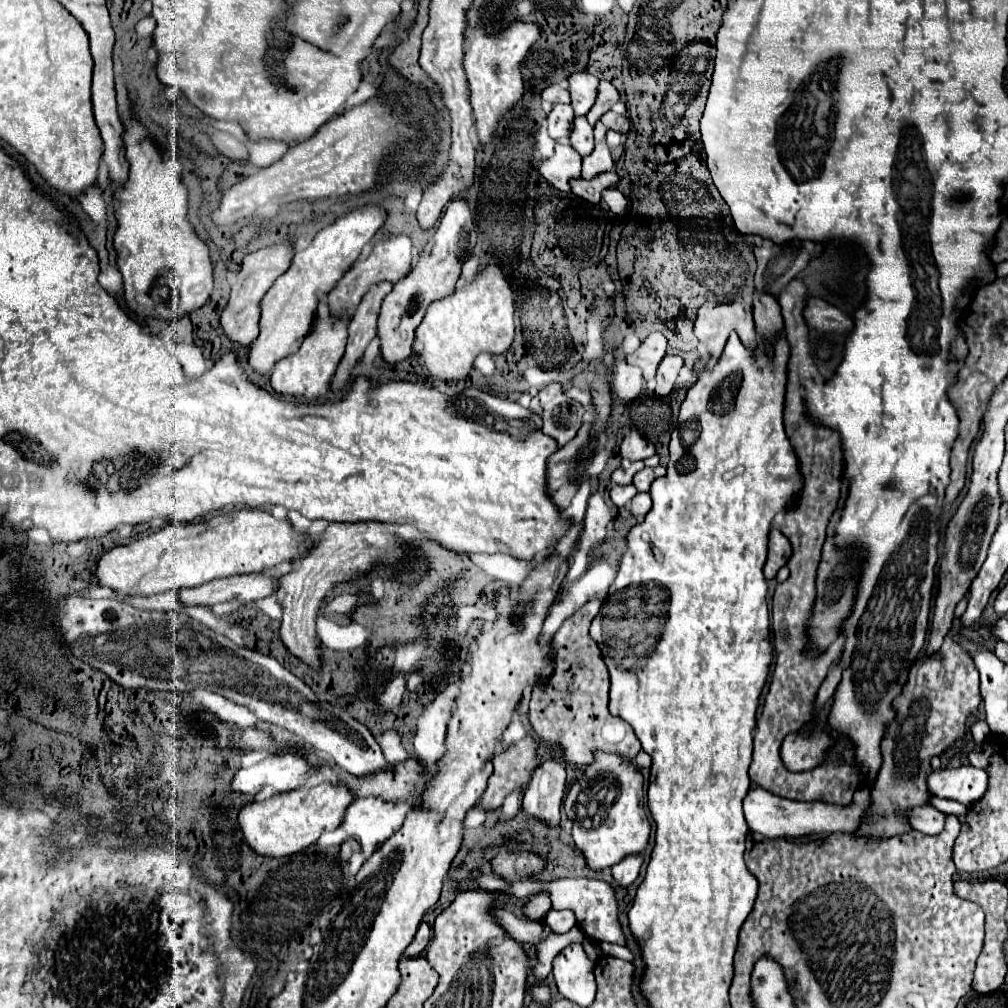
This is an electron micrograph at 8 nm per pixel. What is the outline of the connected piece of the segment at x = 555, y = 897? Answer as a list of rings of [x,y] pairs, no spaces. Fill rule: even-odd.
[[[557,879],[551,881],[549,885],[549,897],[553,901],[553,909],[569,909],[575,913],[577,925],[579,929],[585,933],[585,937],[593,943],[617,943],[617,945],[625,945],[625,937],[619,925],[619,917],[617,917],[617,897],[615,897],[615,889],[599,879]]]

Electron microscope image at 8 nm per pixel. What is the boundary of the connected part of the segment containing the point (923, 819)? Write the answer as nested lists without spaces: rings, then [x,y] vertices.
[[[921,805],[921,807],[913,807],[903,811],[903,817],[907,819],[907,823],[915,829],[921,831],[925,835],[937,835],[943,831],[943,823],[945,823],[945,815],[941,811],[937,811],[931,805]]]

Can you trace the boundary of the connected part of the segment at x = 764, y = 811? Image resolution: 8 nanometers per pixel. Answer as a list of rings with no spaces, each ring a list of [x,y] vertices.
[[[763,787],[749,789],[749,793],[743,799],[743,811],[747,825],[753,833],[761,833],[767,839],[797,839],[797,837],[807,837],[807,835],[819,835],[819,833],[855,833],[857,827],[861,827],[863,817],[867,815],[871,807],[871,795],[869,789],[859,789],[853,795],[851,805],[835,805],[827,801],[791,801],[773,795],[771,791]]]

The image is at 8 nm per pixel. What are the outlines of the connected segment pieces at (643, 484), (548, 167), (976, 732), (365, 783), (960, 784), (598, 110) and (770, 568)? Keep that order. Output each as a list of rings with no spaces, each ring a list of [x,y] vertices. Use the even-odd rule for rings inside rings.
[[[657,465],[657,467],[653,467],[653,469],[645,467],[643,471],[639,471],[639,473],[635,475],[633,485],[637,487],[639,493],[641,493],[641,491],[649,491],[651,483],[653,483],[657,477],[663,477],[663,475],[665,475],[665,467],[663,467],[663,465]]]
[[[557,143],[555,155],[539,167],[539,173],[555,189],[559,189],[559,191],[571,191],[569,181],[581,177],[581,161],[583,159],[579,157],[579,153],[573,147]]]
[[[983,719],[975,721],[975,723],[971,725],[971,735],[973,735],[973,741],[975,741],[977,745],[983,743],[983,741],[987,739],[987,735],[989,735],[989,727],[987,727],[987,723],[985,723]]]
[[[407,759],[401,765],[395,765],[395,775],[375,775],[375,779],[355,779],[353,775],[343,773],[341,781],[351,785],[357,797],[363,795],[381,795],[387,801],[419,801],[419,791],[427,785],[427,777],[421,773],[421,763]]]
[[[973,765],[957,769],[939,769],[927,775],[927,789],[941,799],[953,799],[967,807],[979,801],[987,789],[987,773]]]
[[[601,81],[599,83],[599,101],[595,101],[595,107],[587,113],[589,125],[595,125],[601,119],[601,115],[605,115],[617,101],[619,101],[619,91],[609,81]]]
[[[773,529],[769,535],[769,557],[765,563],[765,577],[773,579],[777,571],[787,565],[791,557],[791,543],[785,539],[785,535],[779,529]]]

